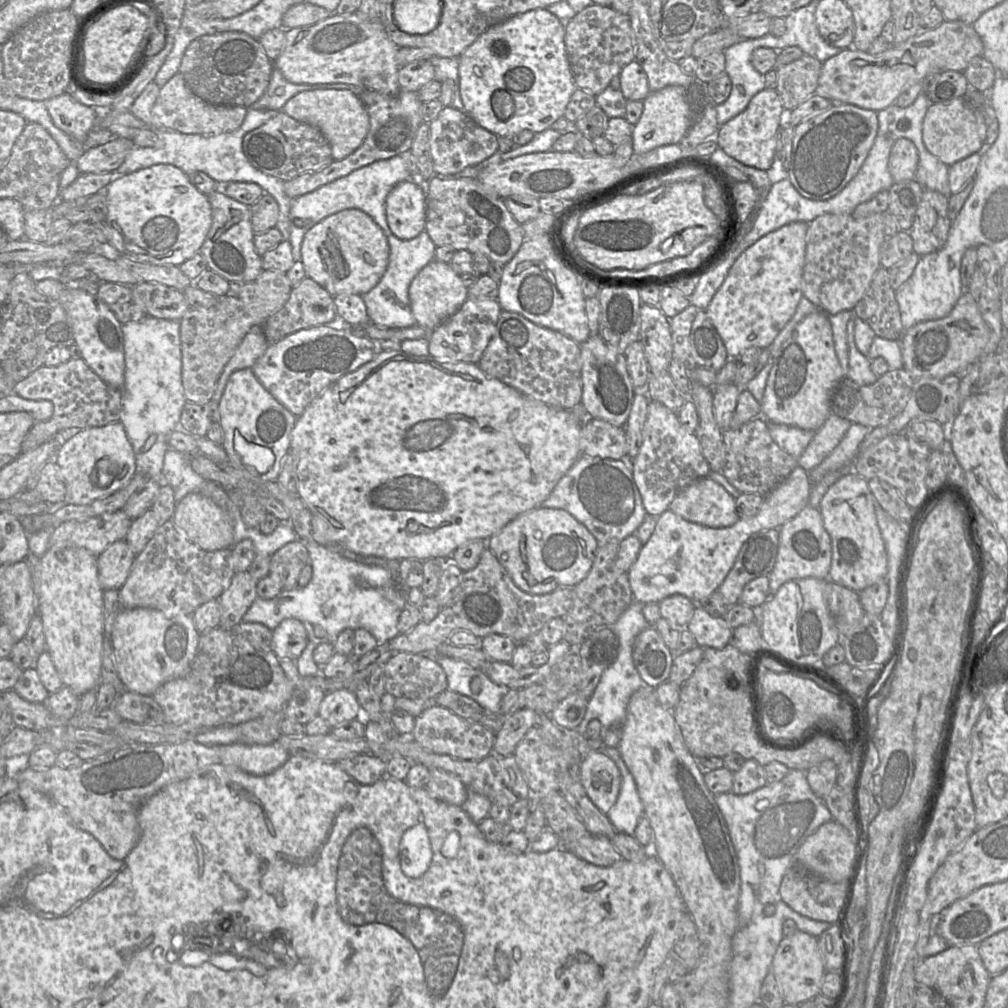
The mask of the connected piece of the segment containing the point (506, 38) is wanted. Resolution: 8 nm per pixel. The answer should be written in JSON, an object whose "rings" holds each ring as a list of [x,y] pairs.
{"rings":[[[547,8],[517,14],[489,27],[459,56],[459,90],[465,112],[498,137],[513,138],[523,130],[540,133],[564,117],[576,90],[565,46],[565,27]]]}

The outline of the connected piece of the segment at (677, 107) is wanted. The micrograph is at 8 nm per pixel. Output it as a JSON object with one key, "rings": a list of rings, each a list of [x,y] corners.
{"rings":[[[670,85],[650,92],[643,100],[643,112],[633,126],[632,143],[635,154],[645,154],[657,147],[679,144],[693,123],[693,108],[688,100],[688,92],[681,86]]]}

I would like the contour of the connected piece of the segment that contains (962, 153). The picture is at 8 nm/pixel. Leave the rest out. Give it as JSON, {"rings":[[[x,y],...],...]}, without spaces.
{"rings":[[[965,97],[944,103],[930,104],[923,120],[922,139],[926,149],[947,166],[974,153],[981,153],[985,145],[987,119],[972,107]]]}

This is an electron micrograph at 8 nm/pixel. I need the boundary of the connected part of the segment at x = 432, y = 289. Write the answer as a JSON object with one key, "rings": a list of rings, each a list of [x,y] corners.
{"rings":[[[436,259],[427,264],[412,280],[408,289],[410,308],[416,325],[434,330],[443,321],[455,314],[468,299],[468,288],[449,263]]]}

